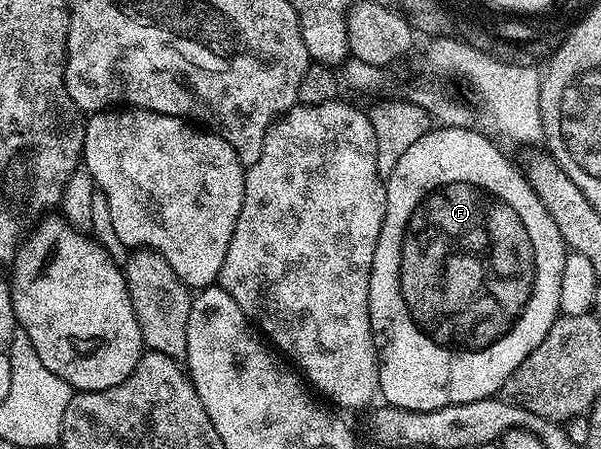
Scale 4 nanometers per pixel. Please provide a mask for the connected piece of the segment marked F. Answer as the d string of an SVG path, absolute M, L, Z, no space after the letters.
M437 127L430 129L400 156L399 163L385 181L385 190L387 211L383 219L383 231L379 231L379 243L375 247L369 280L369 326L373 332L373 342L377 345L380 396L385 396L384 400L396 409L431 411L500 394L515 367L519 367L519 363L535 347L539 347L539 343L543 343L547 331L551 331L561 313L559 283L567 246L559 235L559 227L555 227L555 219L551 219L543 207L528 176L524 172L519 173L511 165L505 165L504 159L497 157L496 151L489 149L487 142L481 141L473 127L461 127L456 131L442 131Z

